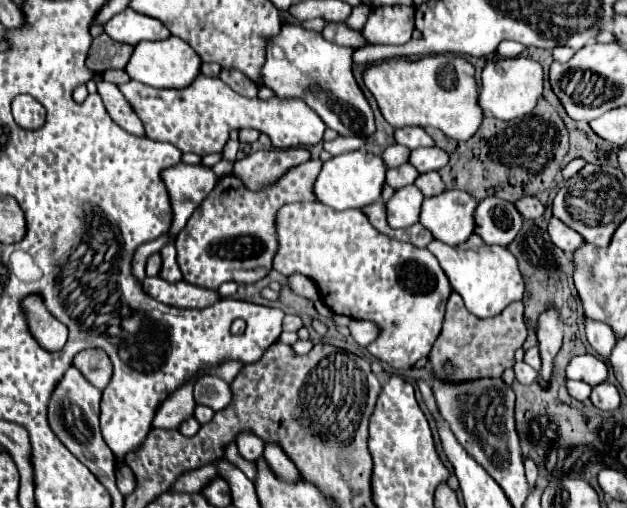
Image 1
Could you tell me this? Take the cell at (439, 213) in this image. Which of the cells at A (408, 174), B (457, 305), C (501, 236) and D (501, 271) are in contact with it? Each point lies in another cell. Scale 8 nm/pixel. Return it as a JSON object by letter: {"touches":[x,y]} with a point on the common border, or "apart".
{"A":"apart","B":"apart","C":{"touches":[475,216]},"D":{"touches":[450,244]}}

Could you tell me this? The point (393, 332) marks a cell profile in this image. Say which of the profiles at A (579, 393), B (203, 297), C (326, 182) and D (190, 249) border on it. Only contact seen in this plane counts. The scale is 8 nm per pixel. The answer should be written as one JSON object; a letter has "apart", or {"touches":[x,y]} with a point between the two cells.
{"A":"apart","B":"apart","C":{"touches":[338,209]},"D":{"touches":[276,226]}}

